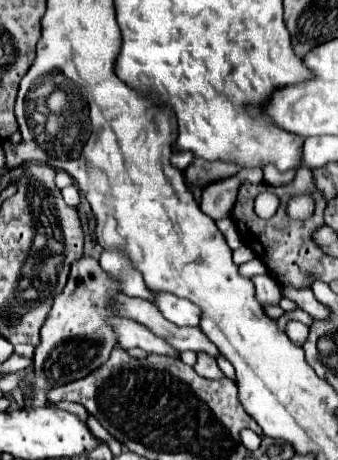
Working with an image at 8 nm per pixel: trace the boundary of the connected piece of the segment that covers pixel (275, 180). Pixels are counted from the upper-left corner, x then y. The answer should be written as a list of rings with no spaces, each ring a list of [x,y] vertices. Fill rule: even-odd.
[[[266,164],[266,168],[264,168],[264,182],[268,182],[270,186],[286,186],[286,184],[290,184],[294,180],[298,168],[300,166],[296,166],[292,170],[286,170],[286,172],[280,172],[280,170],[276,170],[274,164]]]

